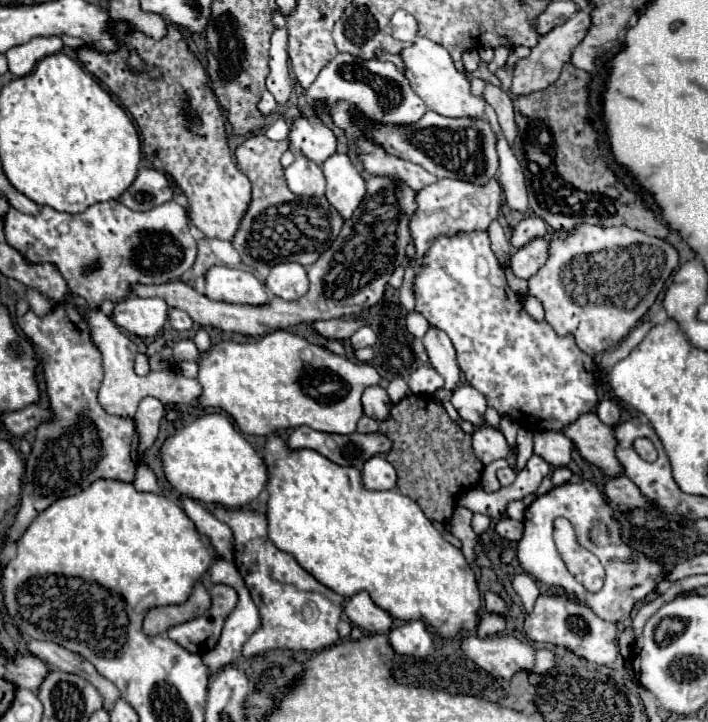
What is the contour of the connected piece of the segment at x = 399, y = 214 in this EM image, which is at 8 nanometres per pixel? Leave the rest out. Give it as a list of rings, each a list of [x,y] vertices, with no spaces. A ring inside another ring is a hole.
[[[368,179],[362,203],[354,215],[344,221],[338,239],[320,255],[318,263],[306,269],[310,279],[308,293],[292,303],[280,297],[274,297],[266,307],[212,301],[184,281],[170,281],[162,285],[136,283],[130,287],[130,291],[138,297],[160,297],[168,307],[186,311],[198,325],[212,325],[224,331],[236,331],[252,337],[262,337],[280,329],[292,329],[300,323],[312,323],[318,319],[360,315],[364,309],[382,299],[388,279],[406,257],[406,247],[410,243],[408,221],[414,213],[414,197],[416,193],[410,191],[410,187],[394,179]]]

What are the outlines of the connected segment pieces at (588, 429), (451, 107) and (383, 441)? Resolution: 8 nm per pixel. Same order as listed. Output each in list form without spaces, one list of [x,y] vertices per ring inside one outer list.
[[[594,411],[582,413],[566,425],[562,433],[574,443],[584,459],[598,465],[606,475],[620,475],[622,467],[614,459],[614,429],[604,425]]]
[[[420,37],[416,43],[408,45],[406,49],[402,49],[400,53],[402,61],[404,61],[404,75],[410,81],[412,91],[426,103],[428,109],[444,115],[444,117],[482,117],[484,115],[484,99],[474,97],[470,93],[470,83],[466,81],[466,77],[462,73],[456,71],[448,51],[444,47],[440,47],[438,43]]]
[[[298,427],[288,437],[288,449],[314,449],[338,465],[362,469],[362,463],[374,455],[390,451],[392,441],[386,435],[330,435],[310,427]]]

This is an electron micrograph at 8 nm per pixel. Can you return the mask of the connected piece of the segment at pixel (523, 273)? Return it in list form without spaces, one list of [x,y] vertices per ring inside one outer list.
[[[534,239],[528,245],[516,249],[516,253],[510,259],[510,269],[518,279],[530,279],[538,267],[546,261],[546,247],[548,239]]]

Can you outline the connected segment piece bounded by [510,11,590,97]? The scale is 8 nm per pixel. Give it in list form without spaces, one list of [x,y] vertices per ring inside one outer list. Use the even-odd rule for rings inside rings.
[[[578,11],[576,15],[572,15],[564,25],[554,27],[552,31],[548,31],[546,35],[542,35],[538,39],[538,45],[530,49],[530,55],[526,59],[520,59],[514,67],[514,77],[512,77],[512,87],[510,93],[514,97],[520,95],[530,95],[534,91],[542,91],[546,89],[550,83],[554,83],[562,71],[562,65],[570,61],[570,55],[574,51],[574,47],[582,41],[582,35],[586,35],[586,29],[590,25],[590,17],[588,11]]]

